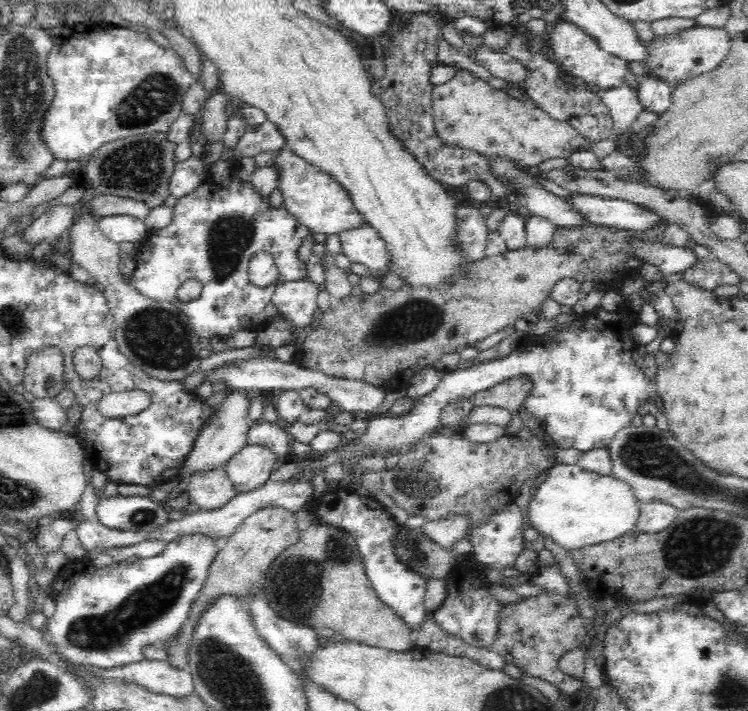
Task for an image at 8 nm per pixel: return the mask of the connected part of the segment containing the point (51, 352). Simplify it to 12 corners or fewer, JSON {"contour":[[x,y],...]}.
{"contour":[[42,348],[28,358],[23,384],[30,399],[63,390],[63,358]]}

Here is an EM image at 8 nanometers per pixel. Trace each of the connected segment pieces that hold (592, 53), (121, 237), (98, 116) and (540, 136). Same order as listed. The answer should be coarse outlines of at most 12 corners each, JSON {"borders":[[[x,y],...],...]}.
{"borders":[[[560,20],[546,37],[563,71],[610,90],[627,63]],[[106,216],[101,232],[119,245],[134,242],[144,222],[134,216]],[[65,23],[38,134],[84,162],[166,132],[196,80],[129,27]],[[468,70],[433,85],[442,142],[532,168],[592,141]]]}

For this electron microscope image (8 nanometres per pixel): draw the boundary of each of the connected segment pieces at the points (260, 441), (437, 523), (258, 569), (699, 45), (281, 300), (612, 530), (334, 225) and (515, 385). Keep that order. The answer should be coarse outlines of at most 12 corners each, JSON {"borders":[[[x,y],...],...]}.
{"borders":[[[262,419],[249,428],[246,444],[265,446],[287,461],[291,441],[286,431]],[[450,513],[422,526],[436,543],[452,550],[470,527],[468,513]],[[284,505],[256,509],[221,543],[170,666],[187,666],[197,616],[215,596],[243,600],[301,536]],[[694,26],[646,43],[646,71],[674,88],[728,56],[724,28]],[[278,284],[272,301],[283,318],[305,327],[315,318],[318,286]],[[560,464],[526,504],[528,526],[573,552],[633,531],[631,487]],[[288,146],[283,204],[312,233],[371,227],[348,189]],[[510,378],[469,396],[474,406],[517,412],[529,391]]]}

